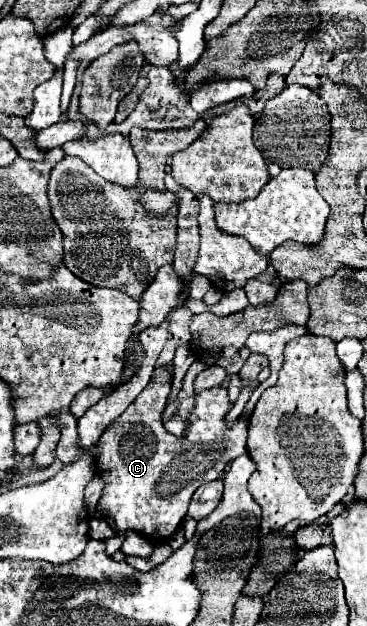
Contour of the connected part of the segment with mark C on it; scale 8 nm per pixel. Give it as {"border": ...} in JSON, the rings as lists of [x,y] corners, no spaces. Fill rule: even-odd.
{"border":[[[171,364],[157,368],[135,402],[105,428],[97,442],[97,476],[105,482],[105,488],[97,502],[95,516],[107,516],[115,526],[113,536],[103,540],[109,556],[121,548],[125,532],[129,530],[139,532],[143,538],[165,542],[179,530],[193,492],[203,482],[217,480],[229,460],[247,452],[247,418],[241,416],[233,426],[225,426],[223,422],[225,414],[231,410],[231,402],[225,388],[215,388],[227,382],[227,372],[221,366],[211,366],[195,378],[197,396],[187,434],[183,438],[167,434],[161,414],[167,406],[171,368]]]}

